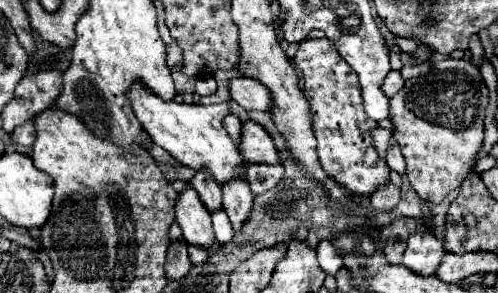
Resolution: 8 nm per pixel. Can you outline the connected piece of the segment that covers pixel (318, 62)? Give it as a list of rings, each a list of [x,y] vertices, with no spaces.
[[[305,39],[301,47],[297,49],[295,57],[295,67],[301,69],[303,73],[303,93],[309,101],[311,107],[311,117],[313,117],[313,133],[317,139],[317,153],[319,153],[319,163],[323,171],[335,179],[341,187],[355,195],[371,195],[379,185],[389,181],[389,167],[379,159],[375,145],[373,145],[373,129],[377,129],[377,121],[369,119],[361,107],[361,85],[357,75],[353,75],[353,69],[333,51],[333,43],[329,39]]]

